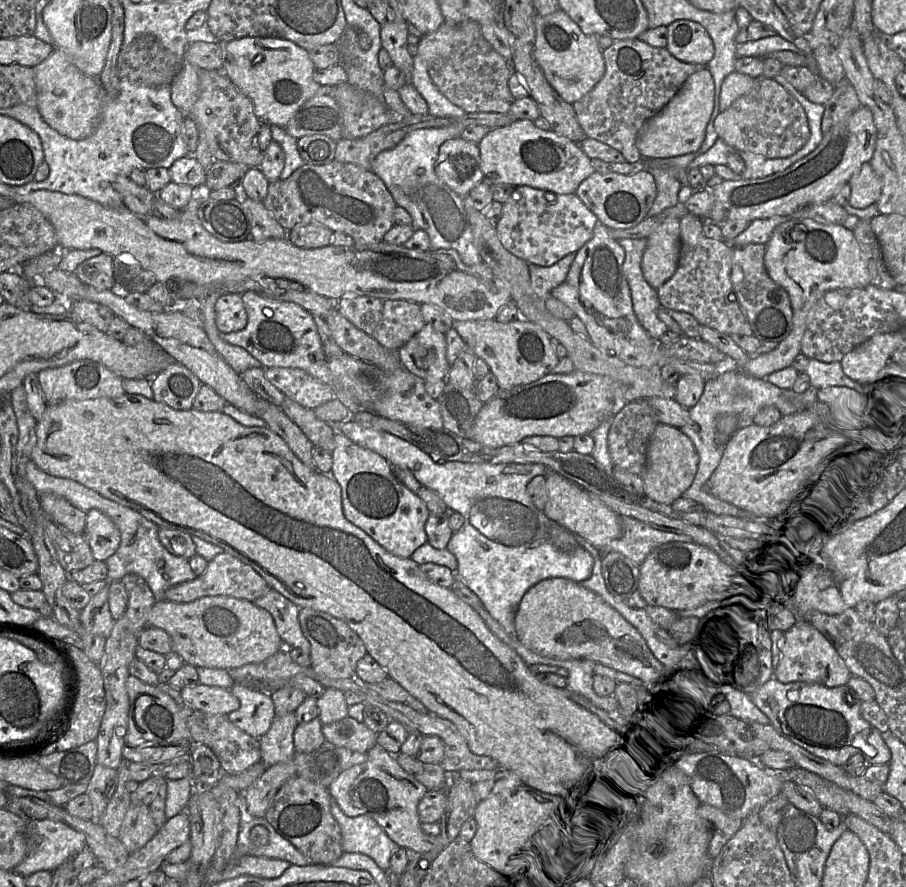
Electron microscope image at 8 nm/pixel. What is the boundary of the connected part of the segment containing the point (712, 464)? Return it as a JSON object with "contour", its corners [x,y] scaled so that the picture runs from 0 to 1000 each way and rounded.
{"contour":[[[816,416],[812,418],[799,418],[790,426],[779,430],[772,451],[759,461],[760,477],[749,483],[762,495],[770,512],[767,538],[753,560],[774,568],[777,575],[794,582],[802,581],[822,586],[829,586],[829,584],[834,583],[806,567],[791,563],[778,554],[778,547],[794,524],[800,504],[800,502],[795,502],[791,498],[791,472],[797,467],[812,468],[816,472],[816,484],[818,484],[831,478],[833,468],[847,458],[857,459],[861,463],[862,469],[885,464],[889,462],[889,458],[896,457],[903,452],[902,441],[903,439],[896,435],[887,443],[880,443],[874,439],[860,437],[845,427],[830,425]]]}

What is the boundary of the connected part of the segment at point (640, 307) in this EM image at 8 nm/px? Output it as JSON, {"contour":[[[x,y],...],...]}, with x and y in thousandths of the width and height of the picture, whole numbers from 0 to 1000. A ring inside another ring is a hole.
{"contour":[[[715,268],[681,272],[690,283],[688,308],[694,321],[701,356],[715,378],[726,383],[737,370],[726,357],[728,340],[725,327],[715,320],[709,308],[708,295]]]}

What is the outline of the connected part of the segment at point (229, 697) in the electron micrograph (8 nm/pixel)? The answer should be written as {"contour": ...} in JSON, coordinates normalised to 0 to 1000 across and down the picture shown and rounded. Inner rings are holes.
{"contour":[[[217,771],[202,776],[198,781],[203,794],[226,805],[252,806],[265,796],[264,788],[254,777],[241,773]]]}

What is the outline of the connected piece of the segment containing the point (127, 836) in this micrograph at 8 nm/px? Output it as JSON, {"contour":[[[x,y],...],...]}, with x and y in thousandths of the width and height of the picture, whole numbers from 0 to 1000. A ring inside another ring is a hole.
{"contour":[[[145,906],[136,922],[130,946],[140,961],[146,962],[162,952],[174,936],[163,909]]]}

